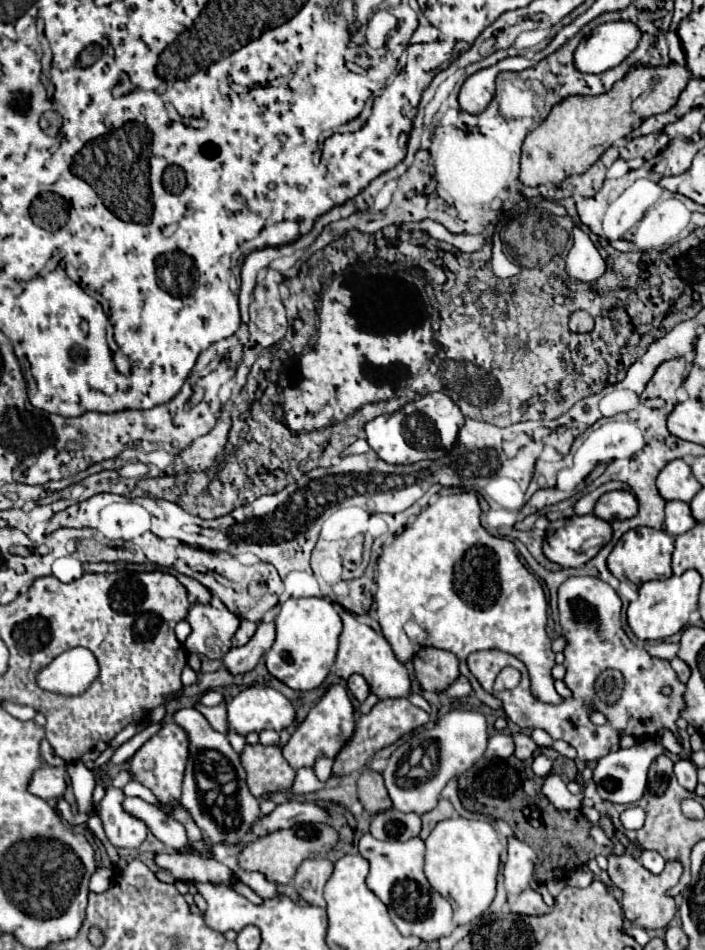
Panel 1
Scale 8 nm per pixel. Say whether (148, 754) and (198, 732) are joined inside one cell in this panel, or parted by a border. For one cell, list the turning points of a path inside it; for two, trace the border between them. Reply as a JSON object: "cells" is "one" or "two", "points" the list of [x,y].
{"cells":"two","points":[[174,722],[177,722],[187,732],[190,743],[190,755],[188,758],[188,763],[184,774],[184,781],[182,784],[182,795],[179,804]]}

